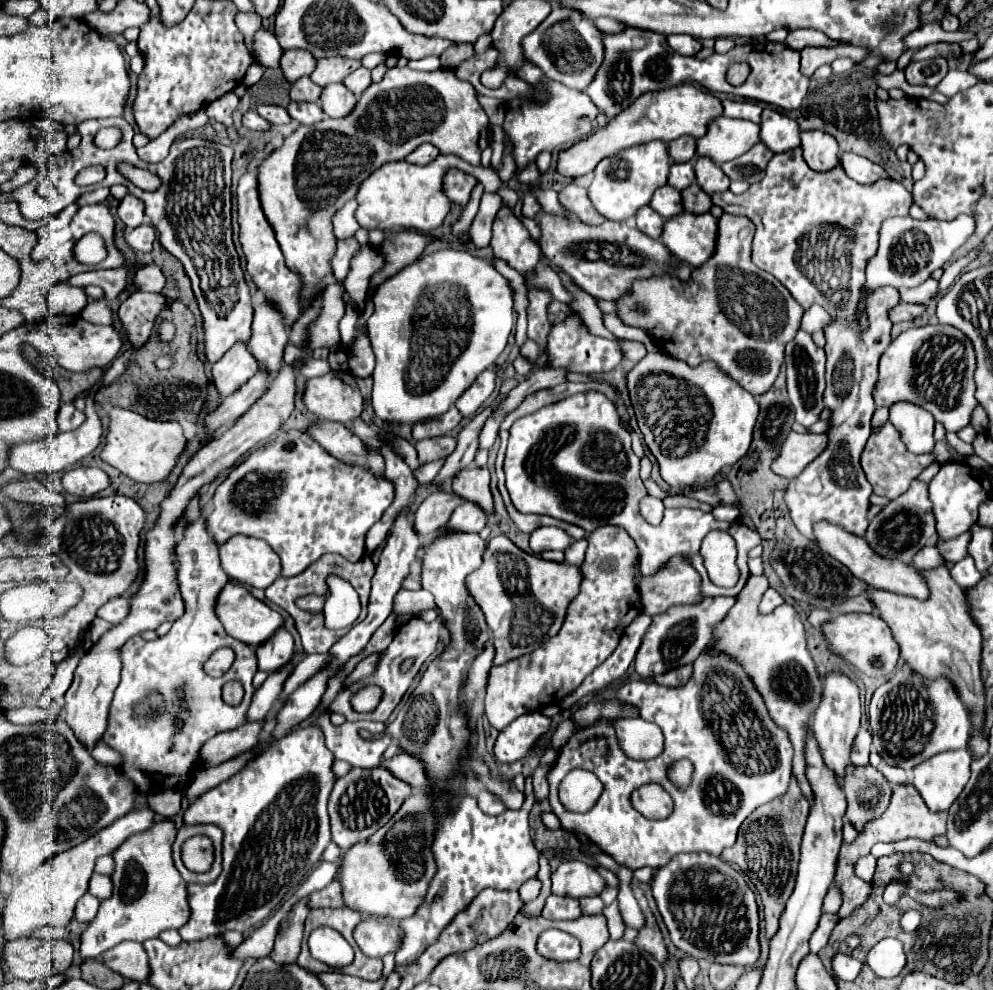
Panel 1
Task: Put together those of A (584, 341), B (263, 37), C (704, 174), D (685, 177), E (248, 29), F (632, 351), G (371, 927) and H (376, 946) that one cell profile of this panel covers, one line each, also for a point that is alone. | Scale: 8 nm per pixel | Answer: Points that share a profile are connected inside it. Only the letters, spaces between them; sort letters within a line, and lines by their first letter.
A
B
C
D
E
F
G H

